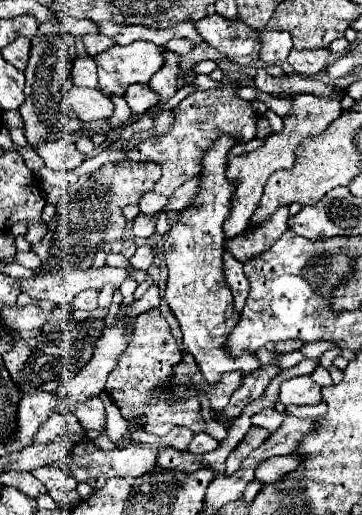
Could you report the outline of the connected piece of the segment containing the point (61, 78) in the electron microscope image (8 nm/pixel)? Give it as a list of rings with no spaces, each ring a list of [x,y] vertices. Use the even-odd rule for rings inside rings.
[[[50,35],[32,39],[28,69],[24,71],[26,101],[20,107],[20,115],[24,121],[24,135],[34,149],[36,145],[40,145],[40,141],[58,141],[82,129],[82,121],[76,117],[76,113],[72,113],[72,109],[68,109],[68,103],[64,101],[64,93],[72,85],[70,67],[74,57],[76,49],[72,35]]]

